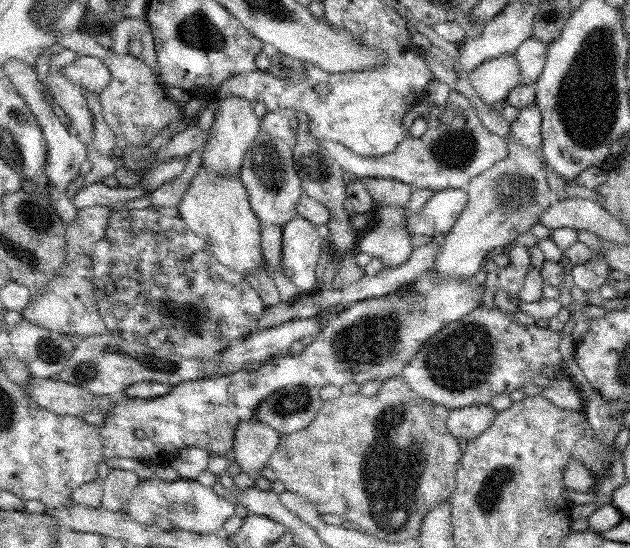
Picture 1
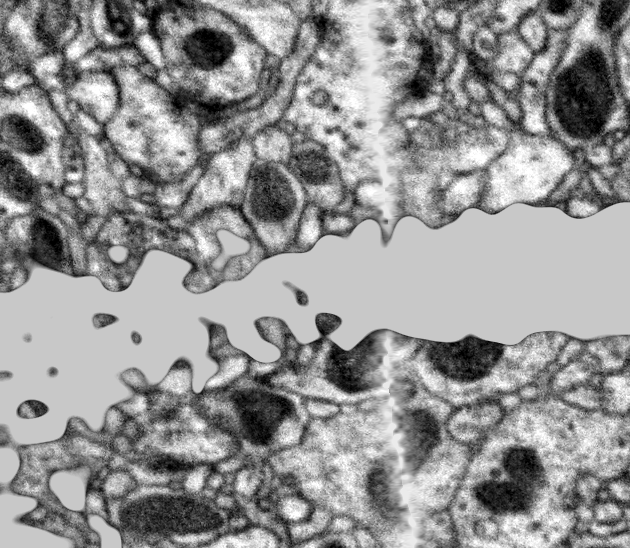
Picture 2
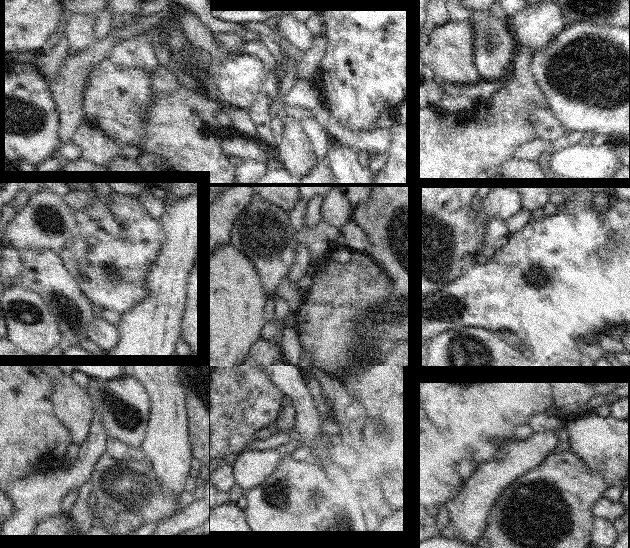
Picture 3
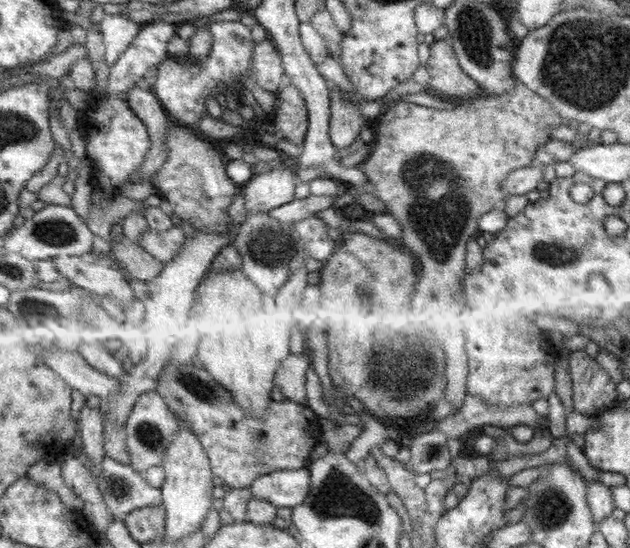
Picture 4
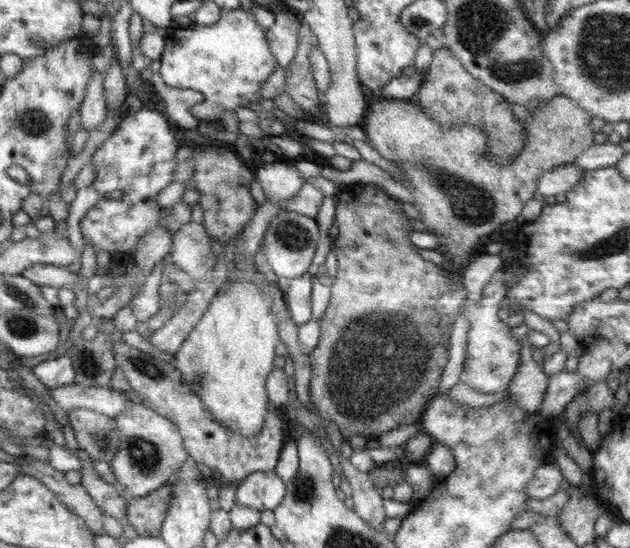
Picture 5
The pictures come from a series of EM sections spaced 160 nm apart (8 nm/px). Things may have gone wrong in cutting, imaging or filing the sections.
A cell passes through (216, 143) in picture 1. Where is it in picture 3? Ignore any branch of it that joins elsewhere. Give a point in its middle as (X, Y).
(146, 336)

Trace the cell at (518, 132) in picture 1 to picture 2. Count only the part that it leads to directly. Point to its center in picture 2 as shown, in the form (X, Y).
(532, 93)

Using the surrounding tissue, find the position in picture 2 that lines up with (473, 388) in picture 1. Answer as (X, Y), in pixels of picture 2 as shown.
(472, 379)

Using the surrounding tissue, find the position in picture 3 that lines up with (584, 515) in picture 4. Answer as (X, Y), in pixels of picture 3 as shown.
(584, 528)

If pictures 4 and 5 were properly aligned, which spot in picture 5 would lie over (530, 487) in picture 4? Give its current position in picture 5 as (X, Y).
(510, 501)

